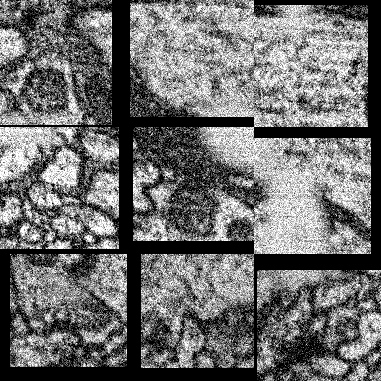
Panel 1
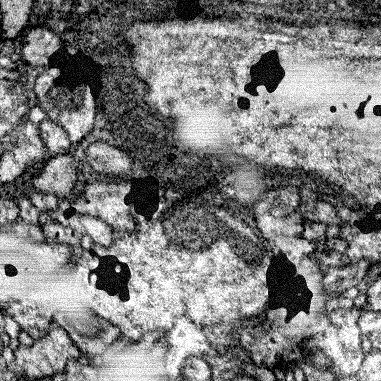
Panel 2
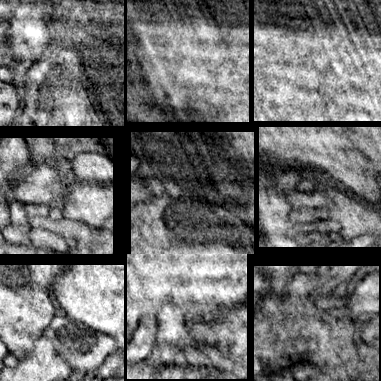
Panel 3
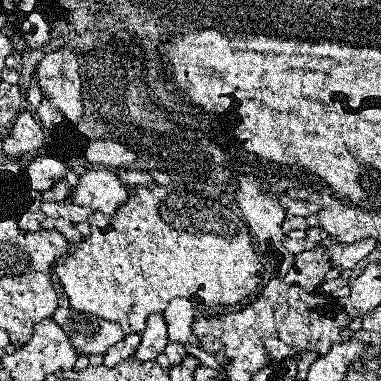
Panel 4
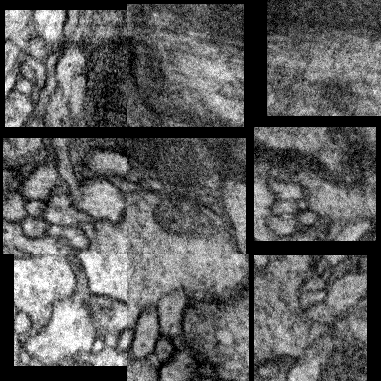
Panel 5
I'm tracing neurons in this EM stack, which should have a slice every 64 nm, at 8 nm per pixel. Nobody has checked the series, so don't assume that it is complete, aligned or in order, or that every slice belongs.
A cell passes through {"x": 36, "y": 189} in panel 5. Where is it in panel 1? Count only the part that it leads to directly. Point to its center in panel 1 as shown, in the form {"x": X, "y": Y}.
{"x": 65, "y": 172}

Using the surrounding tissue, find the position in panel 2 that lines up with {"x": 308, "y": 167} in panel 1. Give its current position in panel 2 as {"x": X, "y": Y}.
{"x": 325, "y": 153}

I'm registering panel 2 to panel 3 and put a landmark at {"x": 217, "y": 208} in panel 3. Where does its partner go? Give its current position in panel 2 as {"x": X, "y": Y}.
{"x": 215, "y": 208}

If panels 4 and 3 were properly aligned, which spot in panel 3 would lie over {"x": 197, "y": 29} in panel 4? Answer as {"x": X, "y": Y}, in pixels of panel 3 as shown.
{"x": 192, "y": 24}

